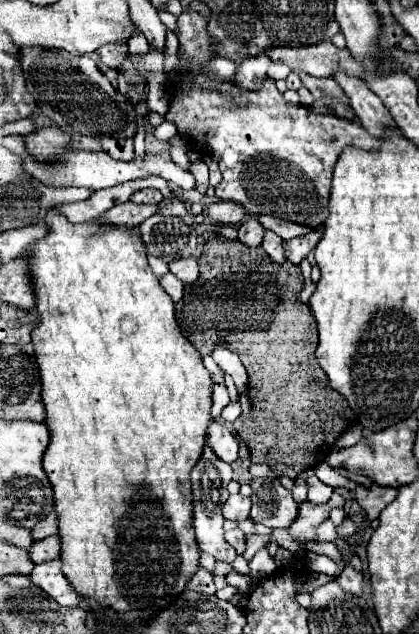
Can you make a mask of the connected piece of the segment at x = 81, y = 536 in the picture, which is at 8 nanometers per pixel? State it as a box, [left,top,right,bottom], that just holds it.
[28,207,212,613]

